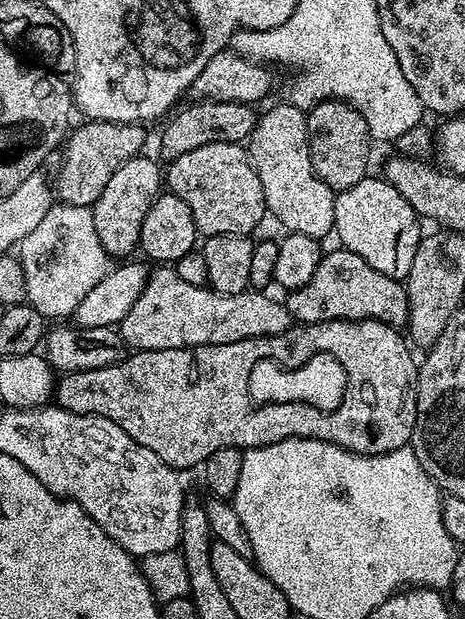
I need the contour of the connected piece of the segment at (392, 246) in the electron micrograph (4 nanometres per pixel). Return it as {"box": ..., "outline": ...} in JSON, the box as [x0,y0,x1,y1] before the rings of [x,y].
{"box":[334,177,421,280],"outline":[[[365,177],[357,185],[338,192],[335,196],[334,234],[346,250],[357,253],[377,273],[385,273],[385,277],[406,280],[409,265],[413,265],[413,253],[417,253],[417,245],[421,238],[419,231],[420,216],[397,193],[397,189],[386,178],[371,179]]]}

